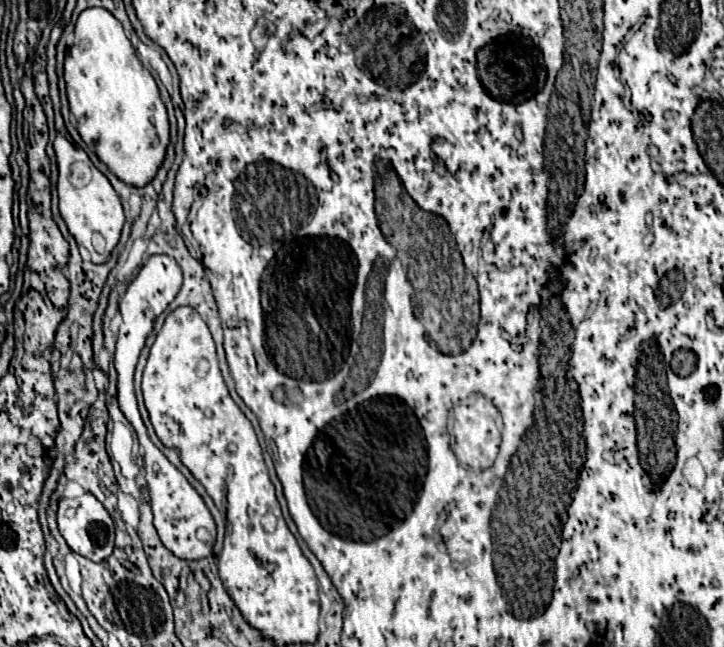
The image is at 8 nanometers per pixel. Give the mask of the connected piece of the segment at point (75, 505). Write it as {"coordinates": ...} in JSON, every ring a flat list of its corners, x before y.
{"coordinates":[[84,492,80,498,60,498,58,500,58,530,64,536,66,544,80,556,86,556,94,562,100,562,108,558,114,550,114,522,102,502,90,494]]}

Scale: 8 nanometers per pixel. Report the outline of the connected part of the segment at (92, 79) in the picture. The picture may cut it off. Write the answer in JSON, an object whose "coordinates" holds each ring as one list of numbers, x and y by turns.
{"coordinates":[[92,6,86,8,76,20,76,38,70,46,66,60,64,60,64,80,66,80,66,94,70,102,70,112,78,120,78,132,82,140,96,152,96,156,126,184,144,186,148,184,166,154,168,146,168,116,166,106,160,98,156,80,152,74,142,66,132,48,130,40,124,34,122,24,110,14,106,8]]}

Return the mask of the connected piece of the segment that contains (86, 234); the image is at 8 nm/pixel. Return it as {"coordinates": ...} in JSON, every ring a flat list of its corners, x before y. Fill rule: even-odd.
{"coordinates":[[52,74,50,76,50,98,52,98,52,104,54,104,54,114,56,114,56,140,54,140,54,150,56,150,56,156,58,156,58,197,59,197,59,211,62,214,62,220,66,222,70,234,76,238,78,246,84,246,90,250,92,254,92,262,96,264,102,264,106,262,106,258,110,256,110,252,114,250,114,246,118,244,118,238,120,238,120,232,122,232,122,226,124,226,124,212,122,212,122,204,120,204,120,198,116,194,116,190,112,188,110,180,98,170,92,166,92,162,88,160,86,152,78,146,74,146,66,126,64,126,64,120,60,116,60,98,58,98,58,82,56,82,56,76],[76,160,84,160,90,164,92,168,92,182,84,188,74,188,70,184,70,166,72,162],[97,237,104,239,105,248,102,253,96,252,93,246,93,240]]}

